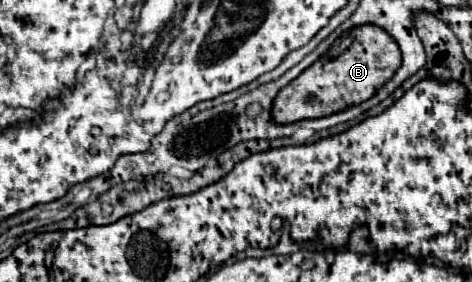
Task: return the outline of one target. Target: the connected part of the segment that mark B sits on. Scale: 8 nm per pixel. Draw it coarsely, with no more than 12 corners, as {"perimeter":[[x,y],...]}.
{"perimeter":[[375,25],[315,61],[271,107],[277,125],[317,119],[375,95],[401,65]]}

